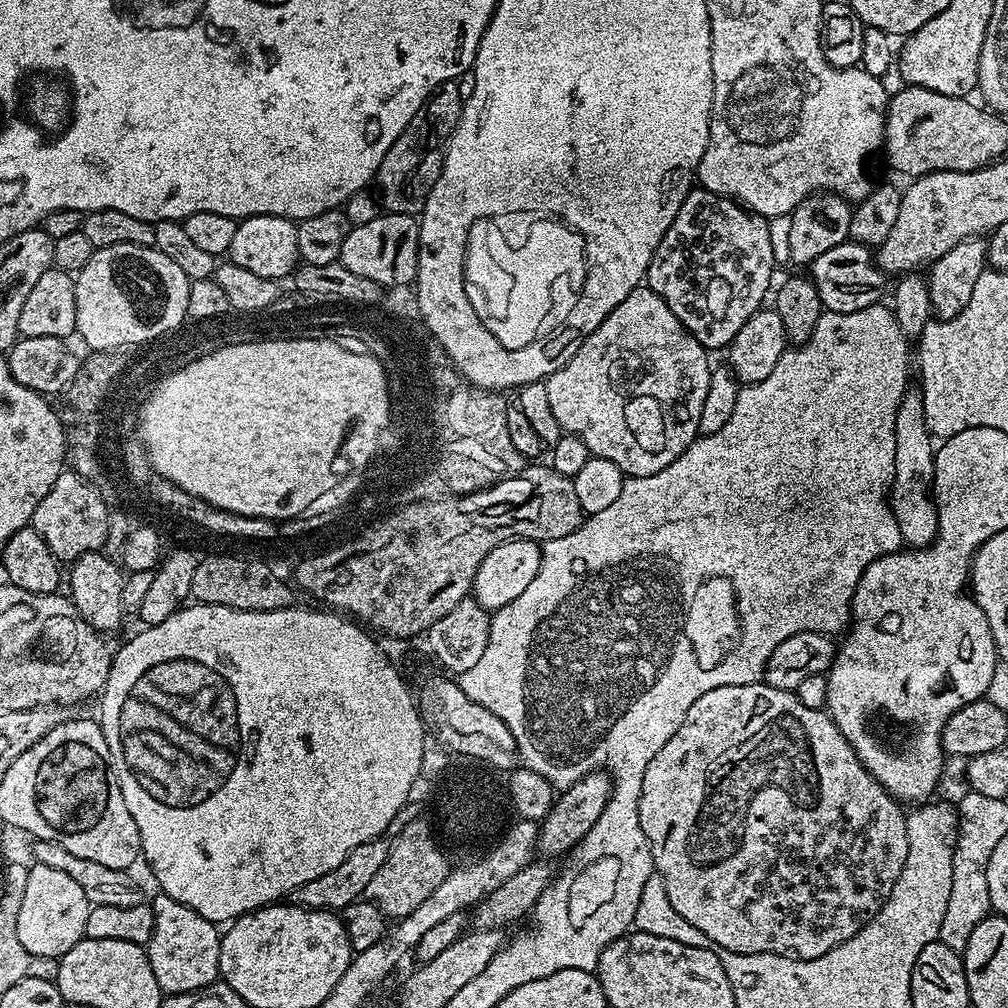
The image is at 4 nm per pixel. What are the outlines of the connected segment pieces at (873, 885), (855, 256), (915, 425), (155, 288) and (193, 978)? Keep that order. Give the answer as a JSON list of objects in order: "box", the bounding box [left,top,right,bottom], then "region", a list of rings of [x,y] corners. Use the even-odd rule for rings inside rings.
[{"box":[638,682,908,960],"region":[[[757,682],[739,684],[738,686],[718,686],[718,690],[706,690],[706,694],[702,694],[702,698],[698,698],[698,702],[694,702],[694,706],[690,706],[690,710],[686,710],[686,718],[682,718],[682,726],[678,726],[678,730],[674,730],[674,734],[670,734],[670,742],[660,745],[659,750],[654,754],[654,758],[646,766],[638,816],[642,822],[642,830],[652,847],[652,863],[655,871],[664,880],[670,904],[674,906],[674,910],[678,910],[678,914],[682,914],[682,918],[686,918],[686,922],[690,922],[690,926],[702,930],[702,934],[706,934],[706,938],[710,938],[713,946],[726,946],[726,950],[734,950],[738,954],[769,952],[775,956],[789,956],[795,960],[817,960],[822,958],[822,954],[842,946],[842,942],[854,938],[854,934],[858,934],[858,930],[862,930],[865,924],[888,901],[890,890],[894,890],[894,882],[898,882],[898,874],[902,874],[902,866],[906,866],[906,854],[908,853],[908,839],[906,838],[908,817],[905,809],[900,808],[903,808],[901,801],[897,800],[895,796],[891,796],[864,769],[862,762],[854,754],[850,742],[846,742],[842,730],[838,730],[838,726],[832,721],[827,711],[806,706],[795,691],[787,692],[781,688],[772,688],[767,682]]]},{"box":[810,242,886,312],"region":[[[845,242],[826,250],[819,258],[814,258],[810,266],[810,278],[820,292],[820,303],[829,312],[857,312],[881,303],[886,273],[879,264],[873,249],[866,244]]]},{"box":[889,390,937,548],"region":[[[910,390],[903,396],[895,416],[894,478],[889,492],[889,504],[904,544],[924,548],[932,544],[937,534],[937,510],[931,495],[933,474],[936,472],[935,447],[930,442],[927,407],[921,391]]]},{"box":[75,244,190,352],"region":[[[133,244],[106,246],[93,251],[90,262],[75,273],[76,282],[76,332],[92,352],[112,352],[117,348],[126,349],[131,343],[148,346],[159,336],[172,332],[188,316],[190,281],[186,274],[166,258],[155,246],[143,248]]]},{"box":[146,894,221,996],"region":[[[163,894],[157,897],[150,904],[154,923],[146,951],[150,970],[154,970],[154,978],[158,978],[161,993],[170,996],[186,994],[207,984],[217,983],[220,976],[221,929],[211,920],[202,918],[202,914],[190,910],[190,906]]]}]

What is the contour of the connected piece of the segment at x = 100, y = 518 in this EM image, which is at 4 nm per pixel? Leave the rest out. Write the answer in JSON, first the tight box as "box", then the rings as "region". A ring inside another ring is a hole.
{"box":[30,470,110,562],"region":[[[66,470],[54,482],[50,494],[38,502],[38,510],[34,510],[30,527],[50,546],[57,560],[71,562],[87,552],[98,552],[103,549],[108,537],[108,518],[110,507],[104,501],[102,493],[96,489],[95,483],[85,480],[71,470]]]}

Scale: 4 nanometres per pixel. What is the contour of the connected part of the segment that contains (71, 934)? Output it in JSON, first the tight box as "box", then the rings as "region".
{"box":[18,863,90,958],"region":[[[33,863],[26,879],[22,910],[18,910],[18,938],[30,954],[59,958],[75,944],[85,939],[86,918],[90,905],[82,886],[54,866]]]}

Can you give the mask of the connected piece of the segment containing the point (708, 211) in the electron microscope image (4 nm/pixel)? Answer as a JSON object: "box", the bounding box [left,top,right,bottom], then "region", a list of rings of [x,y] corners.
{"box":[646,186,778,350],"region":[[[696,186],[689,191],[688,197],[682,202],[682,206],[678,210],[674,222],[670,222],[670,230],[666,230],[662,242],[658,242],[658,250],[654,250],[654,258],[650,258],[650,266],[646,277],[647,287],[652,288],[654,294],[658,294],[658,298],[662,298],[662,302],[666,302],[666,306],[670,306],[670,310],[674,310],[674,318],[678,318],[678,322],[682,322],[682,326],[686,326],[686,330],[690,334],[694,334],[694,338],[698,338],[702,347],[709,350],[715,350],[715,348],[727,349],[731,345],[732,339],[738,334],[738,330],[742,330],[742,326],[746,326],[746,322],[750,322],[753,314],[765,307],[764,295],[767,294],[768,287],[770,287],[769,292],[773,287],[772,271],[778,268],[774,249],[770,242],[768,225],[769,221],[767,219],[757,218],[749,209],[741,206],[737,201],[730,200],[726,196],[719,196],[713,192],[707,192],[705,188]]]}

